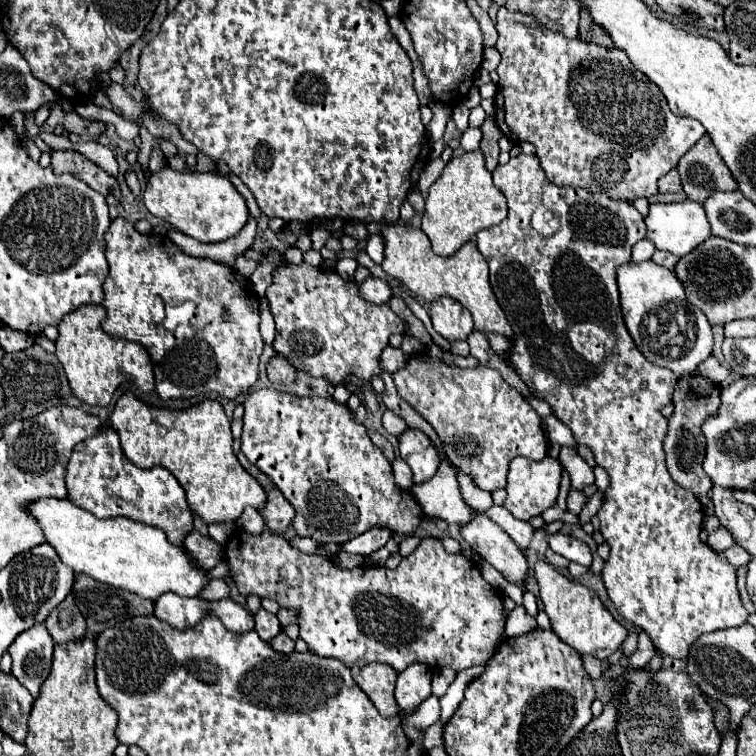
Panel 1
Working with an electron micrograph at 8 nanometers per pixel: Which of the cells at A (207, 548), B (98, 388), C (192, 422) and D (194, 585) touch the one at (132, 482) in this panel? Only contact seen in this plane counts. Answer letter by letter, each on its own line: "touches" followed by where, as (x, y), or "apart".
A: touches (186, 537)
B: apart
C: touches (152, 466)
D: touches (125, 517)

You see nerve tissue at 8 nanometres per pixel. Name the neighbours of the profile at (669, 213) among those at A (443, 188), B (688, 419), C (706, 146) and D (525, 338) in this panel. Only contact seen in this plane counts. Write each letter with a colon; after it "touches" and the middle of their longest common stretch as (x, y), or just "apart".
A: apart
B: apart
C: touches (694, 200)
D: touches (644, 226)

